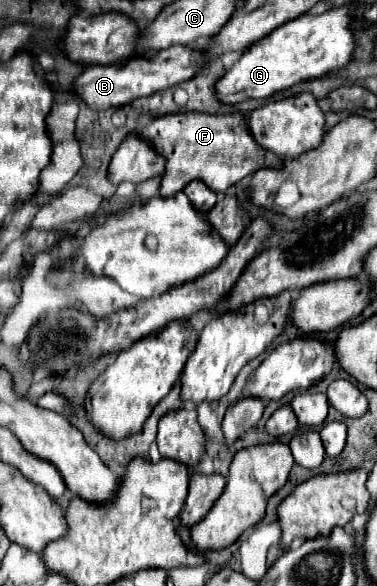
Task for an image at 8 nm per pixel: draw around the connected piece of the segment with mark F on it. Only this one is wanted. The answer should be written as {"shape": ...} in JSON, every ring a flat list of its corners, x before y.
{"shape":[[175,112,147,120,139,130,139,136,145,138,167,160,159,194,173,196,191,180,205,182,213,192,225,192,259,168,279,168,281,158,257,146,251,132,241,128,241,122,241,114,211,116,201,112]]}

